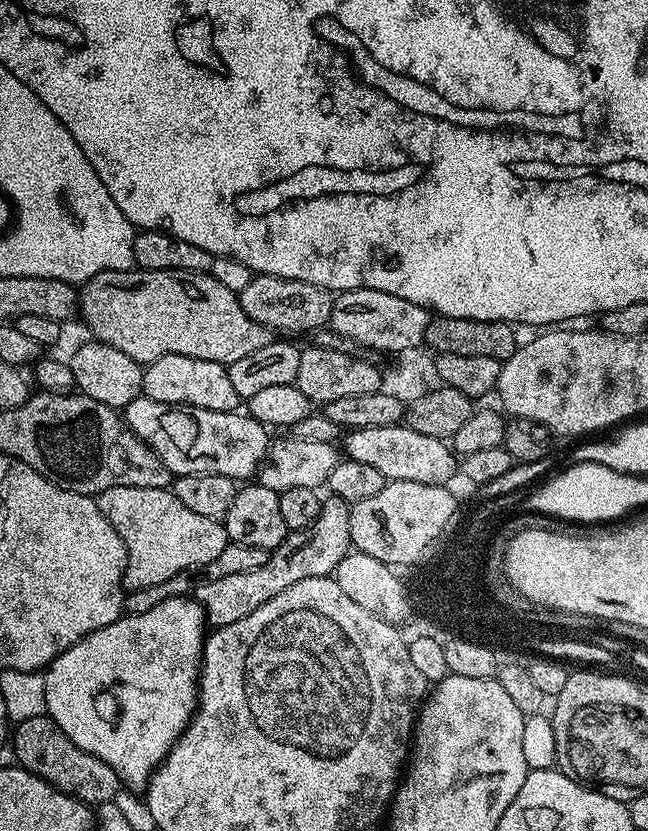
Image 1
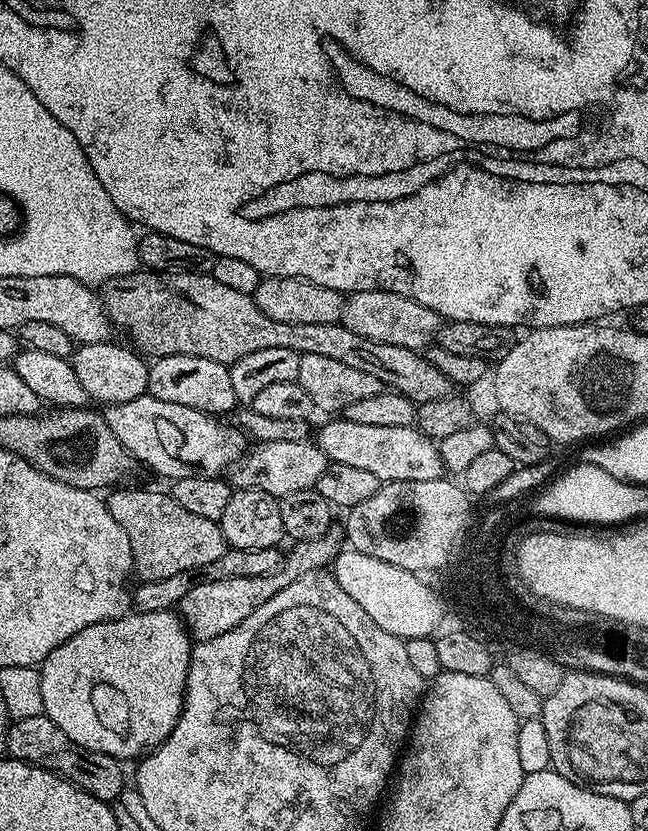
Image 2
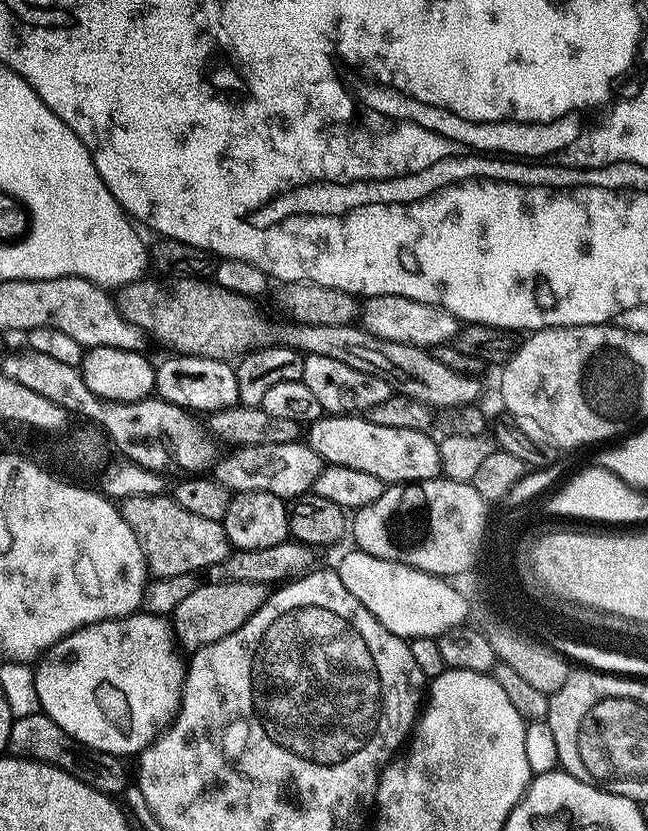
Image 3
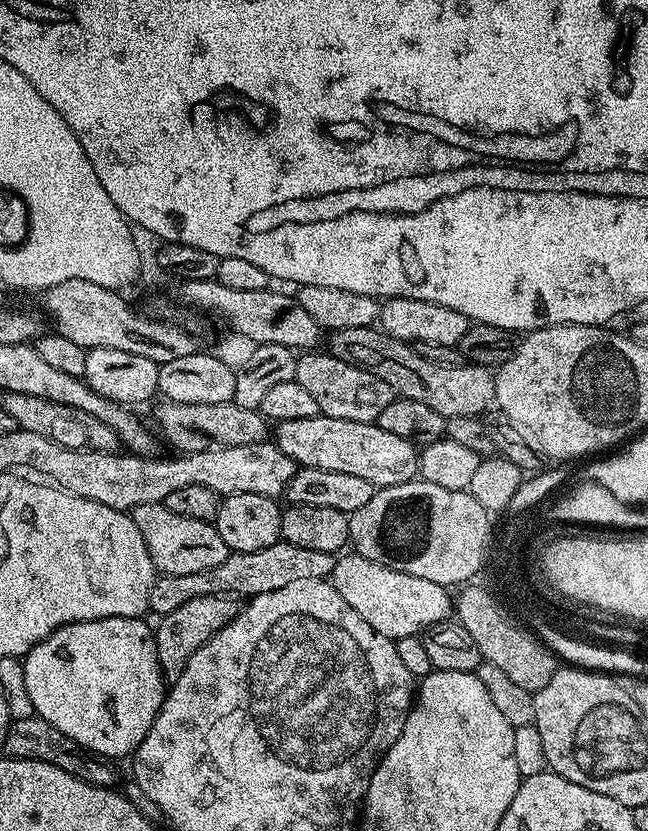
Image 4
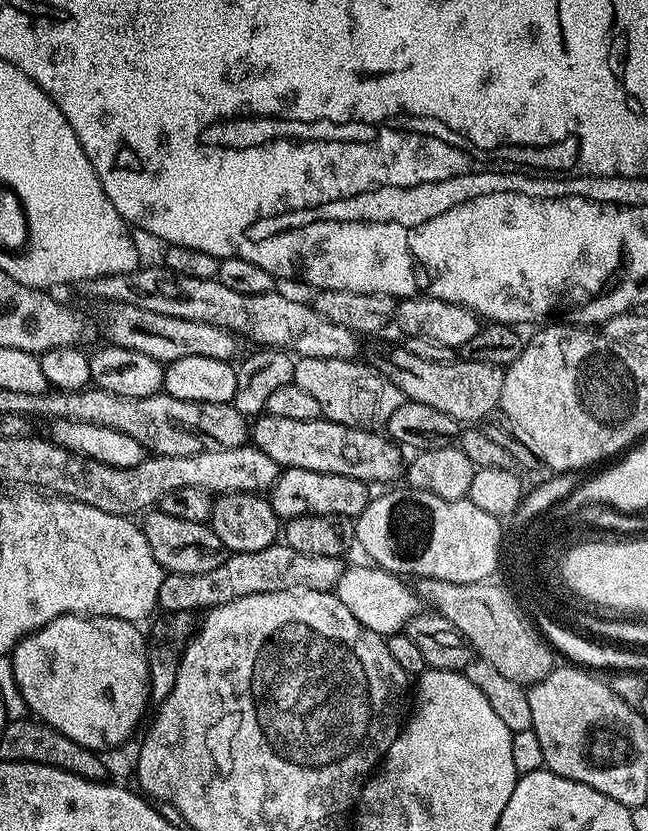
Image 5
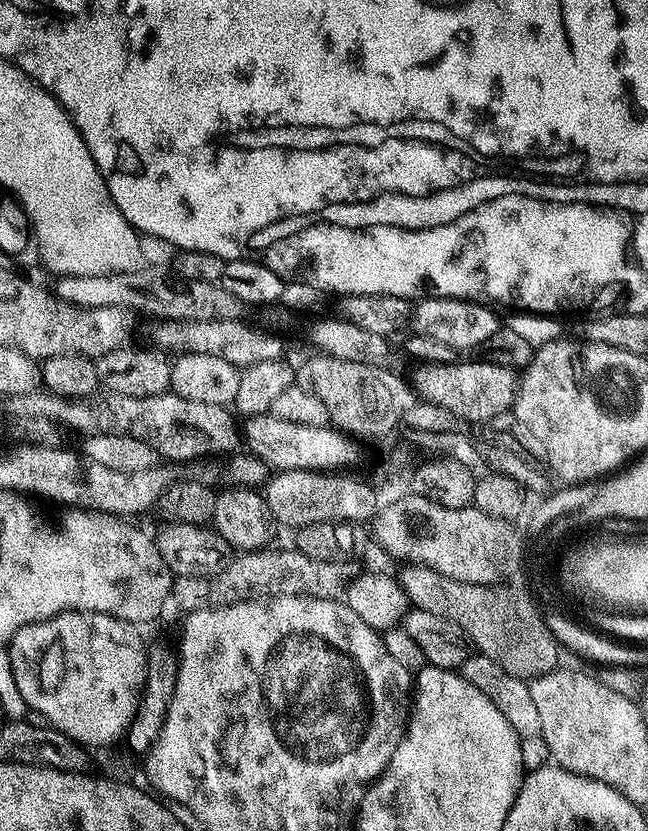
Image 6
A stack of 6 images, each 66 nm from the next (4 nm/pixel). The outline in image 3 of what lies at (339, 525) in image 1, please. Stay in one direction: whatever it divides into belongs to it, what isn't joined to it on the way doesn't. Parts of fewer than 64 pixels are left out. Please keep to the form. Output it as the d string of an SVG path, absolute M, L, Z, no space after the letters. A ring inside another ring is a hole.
M199 583L194 590L194 594L189 594L187 598L182 598L182 602L178 602L178 606L170 613L170 627L181 649L188 648L187 650L195 650L201 648L210 642L218 642L218 638L222 638L226 634L238 630L238 626L242 626L242 622L246 622L251 618L258 610L258 606L262 606L262 602L268 599L270 591L269 585L267 584L219 583Z

